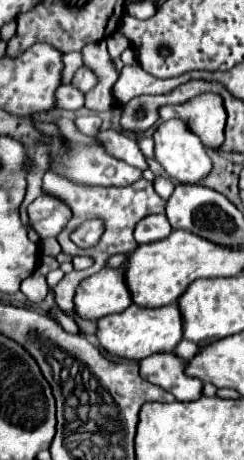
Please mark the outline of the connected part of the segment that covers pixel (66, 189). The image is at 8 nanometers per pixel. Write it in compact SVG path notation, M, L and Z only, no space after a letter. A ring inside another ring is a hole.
M47 171L43 175L43 185L41 185L43 193L45 195L51 195L51 197L57 197L59 201L67 203L67 207L71 207L71 221L67 223L67 227L63 227L63 231L57 235L57 241L59 245L63 247L63 253L67 255L89 255L93 259L93 265L87 269L87 271L71 271L67 273L59 285L53 289L55 293L55 303L61 307L63 313L67 313L69 317L73 317L73 321L77 323L79 327L79 333L83 335L95 335L95 329L97 329L97 321L89 321L89 319L81 319L75 311L75 303L73 303L73 297L75 297L75 291L79 287L79 283L91 275L95 275L97 271L105 269L107 267L107 261L111 255L117 255L117 253L129 253L137 247L137 241L133 239L133 229L135 225L139 223L139 219L151 215L151 213L165 213L165 201L155 193L153 189L153 183L151 181L145 181L145 179L139 179L137 183L133 185L127 185L127 187L89 187L89 185L83 185L81 183L73 183L69 179L63 179L59 175L55 175L53 171ZM93 217L99 217L105 221L105 233L101 237L101 241L91 247L91 249L79 249L73 241L69 241L69 233L79 227L83 221L87 219L93 219Z

